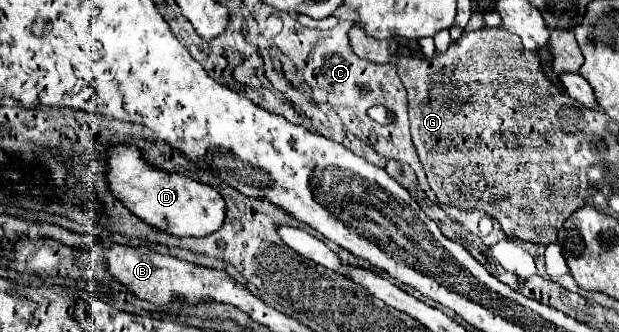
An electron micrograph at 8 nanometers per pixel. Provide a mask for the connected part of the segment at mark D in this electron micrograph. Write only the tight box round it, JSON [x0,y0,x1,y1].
[104,143,224,237]

